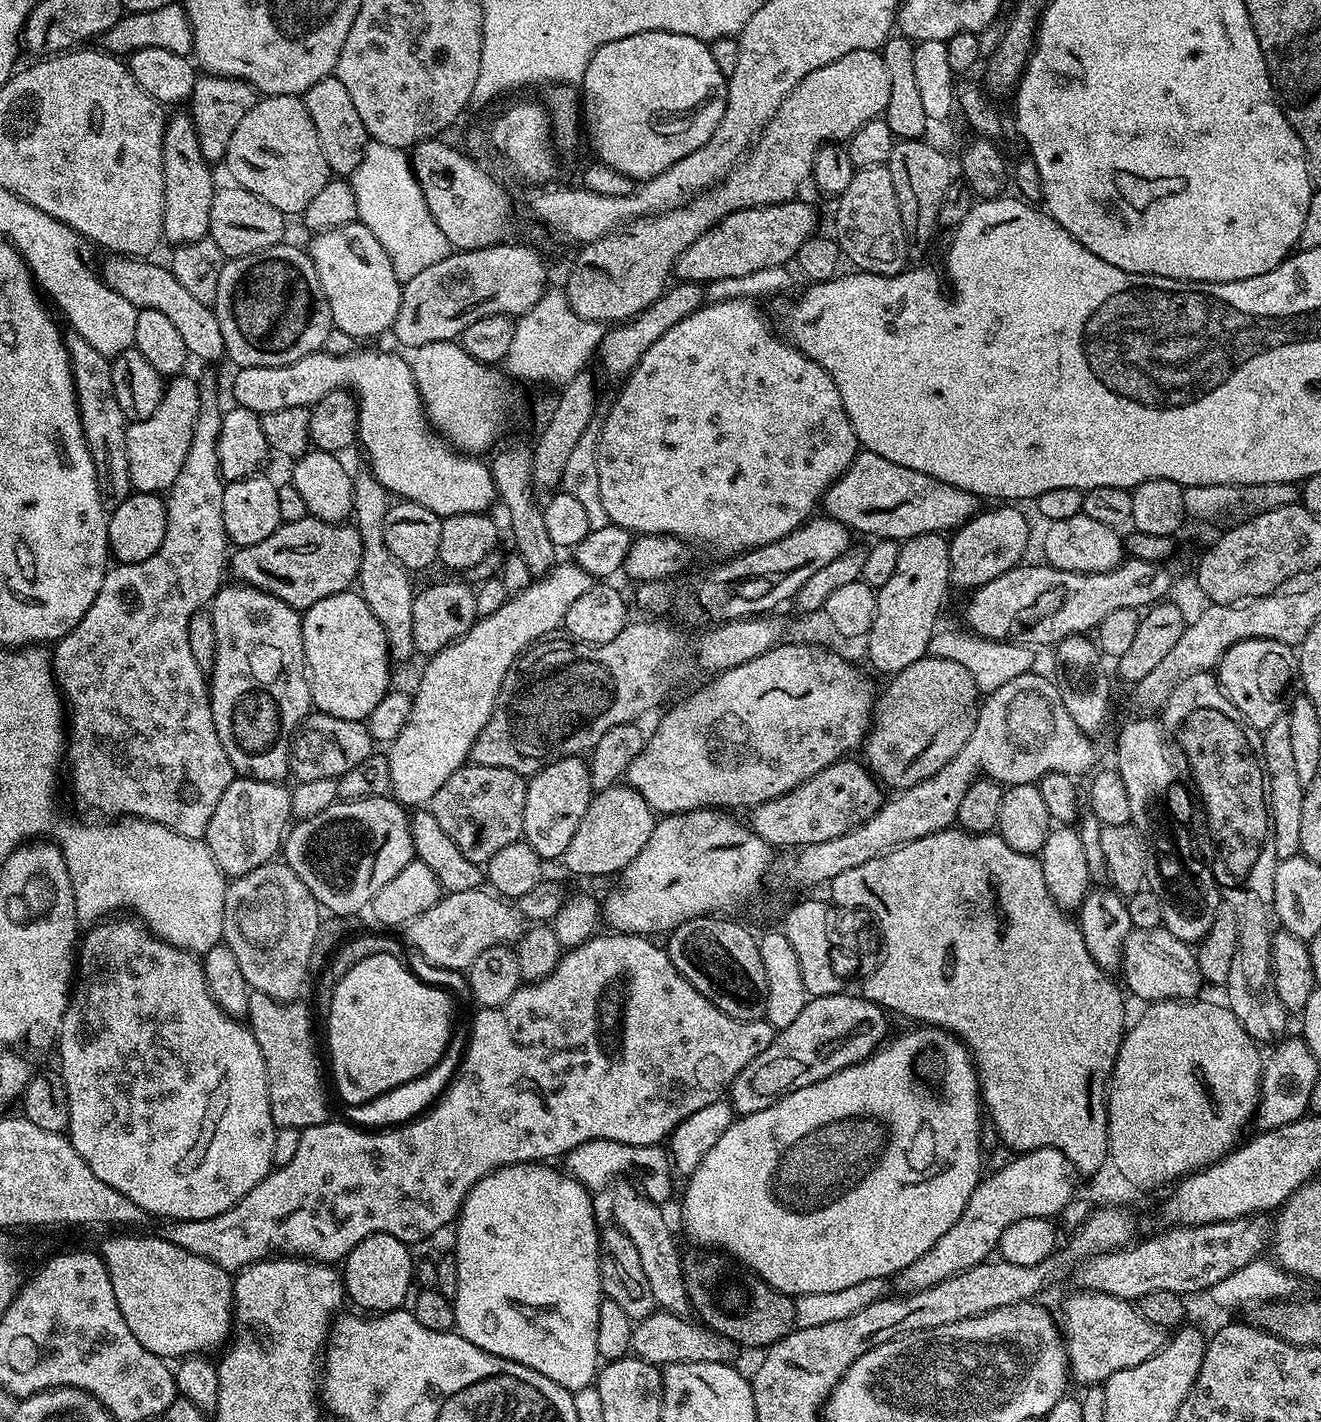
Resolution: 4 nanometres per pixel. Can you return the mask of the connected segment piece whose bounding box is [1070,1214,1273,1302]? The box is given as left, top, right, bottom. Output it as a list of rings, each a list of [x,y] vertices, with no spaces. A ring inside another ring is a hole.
[[[1264,1214],[1244,1216],[1241,1220],[1223,1220],[1213,1224],[1202,1226],[1186,1226],[1185,1228],[1169,1227],[1158,1236],[1152,1236],[1144,1240],[1140,1245],[1121,1248],[1119,1252],[1107,1252],[1101,1256],[1093,1256],[1092,1259],[1083,1261],[1076,1265],[1070,1280],[1076,1283],[1077,1289],[1085,1292],[1101,1292],[1110,1294],[1114,1298],[1122,1298],[1138,1302],[1146,1294],[1154,1294],[1154,1290],[1170,1290],[1181,1294],[1188,1292],[1207,1293],[1222,1278],[1230,1278],[1234,1270],[1242,1270],[1250,1261],[1257,1259],[1260,1252],[1269,1247],[1273,1225],[1269,1217]]]

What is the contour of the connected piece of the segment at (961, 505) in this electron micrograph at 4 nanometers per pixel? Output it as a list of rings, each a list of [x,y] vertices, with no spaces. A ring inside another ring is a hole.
[[[857,451],[854,462],[824,492],[822,501],[823,515],[829,516],[845,524],[853,533],[865,532],[871,538],[903,542],[918,534],[951,533],[961,528],[970,518],[981,511],[981,497],[970,490],[958,490],[958,486],[950,486],[938,478],[930,478],[930,474],[918,474],[918,470],[909,470],[906,466],[898,466],[898,462],[889,462],[873,452]]]

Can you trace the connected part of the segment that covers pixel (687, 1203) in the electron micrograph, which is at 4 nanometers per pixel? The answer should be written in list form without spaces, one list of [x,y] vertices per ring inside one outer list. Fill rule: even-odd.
[[[912,1026],[909,1028],[912,1028],[909,1032],[904,1032],[901,1036],[896,1037],[893,1035],[887,1042],[881,1044],[867,1060],[859,1060],[854,1066],[846,1066],[846,1070],[838,1070],[834,1074],[830,1074],[830,1078],[826,1078],[822,1082],[802,1086],[802,1090],[794,1090],[790,1094],[786,1094],[778,1102],[766,1106],[766,1110],[758,1110],[758,1114],[733,1119],[732,1124],[722,1134],[722,1138],[718,1138],[718,1142],[714,1142],[714,1146],[710,1146],[710,1154],[706,1154],[706,1158],[702,1158],[702,1162],[693,1170],[692,1175],[687,1177],[685,1184],[688,1185],[684,1188],[684,1205],[680,1208],[680,1216],[684,1219],[685,1234],[690,1239],[697,1240],[700,1243],[697,1245],[703,1246],[705,1249],[720,1250],[716,1248],[725,1248],[734,1259],[741,1260],[748,1267],[745,1269],[751,1270],[757,1276],[761,1276],[767,1284],[793,1298],[805,1296],[806,1294],[826,1294],[834,1290],[846,1290],[846,1286],[855,1286],[857,1282],[892,1278],[899,1274],[903,1268],[910,1266],[910,1262],[918,1262],[918,1258],[922,1258],[922,1254],[926,1254],[926,1250],[930,1250],[930,1246],[934,1246],[946,1234],[946,1230],[950,1230],[950,1226],[954,1226],[958,1222],[958,1218],[962,1218],[962,1210],[966,1210],[974,1190],[980,1185],[982,1179],[982,1171],[980,1172],[980,1112],[982,1116],[982,1097],[980,1095],[980,1081],[976,1078],[976,1065],[973,1064],[972,1057],[968,1055],[964,1043],[957,1036],[953,1036],[951,1032],[947,1032],[944,1028],[931,1026]],[[931,1044],[944,1044],[944,1053],[940,1056],[940,1068],[932,1060],[928,1060],[924,1064],[924,1059],[932,1052]]]

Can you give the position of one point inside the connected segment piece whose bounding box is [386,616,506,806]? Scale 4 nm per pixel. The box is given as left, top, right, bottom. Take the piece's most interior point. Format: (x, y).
(456, 695)

